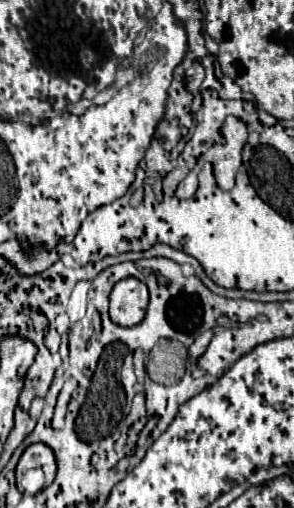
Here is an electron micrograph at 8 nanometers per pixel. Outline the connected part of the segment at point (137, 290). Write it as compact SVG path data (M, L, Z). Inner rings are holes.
M138 278L116 282L110 294L110 318L118 326L130 328L142 322L148 306L148 288Z

